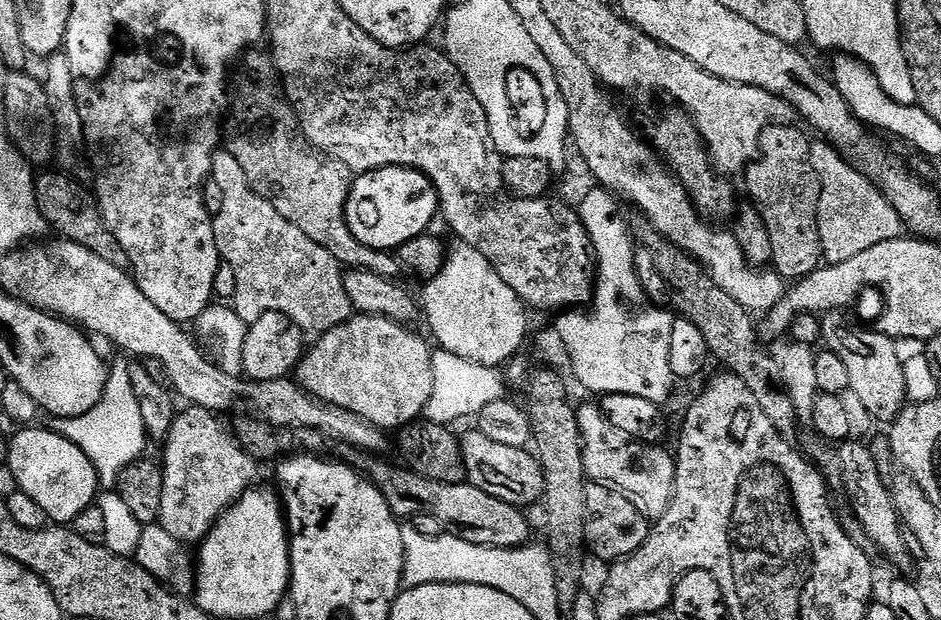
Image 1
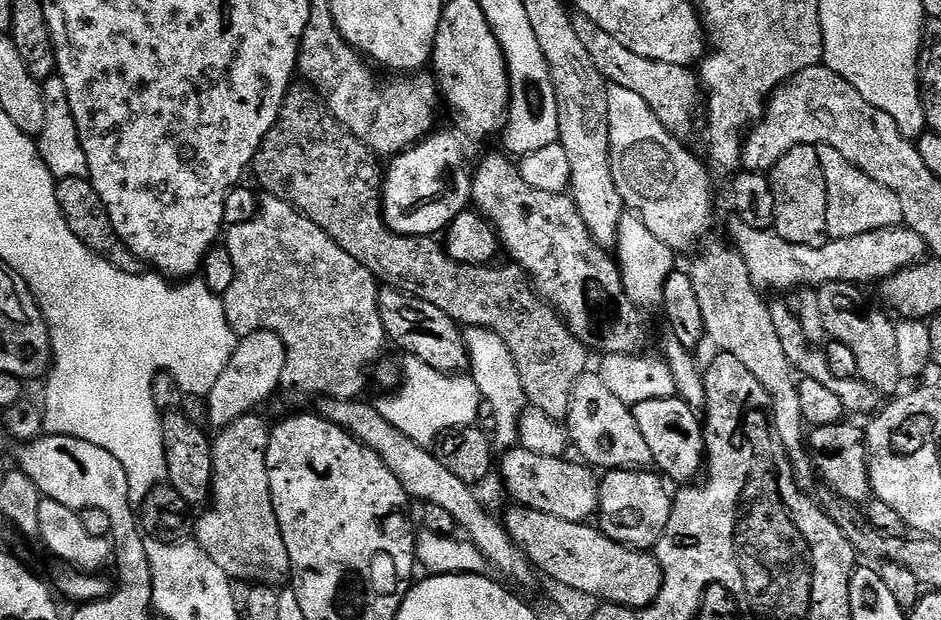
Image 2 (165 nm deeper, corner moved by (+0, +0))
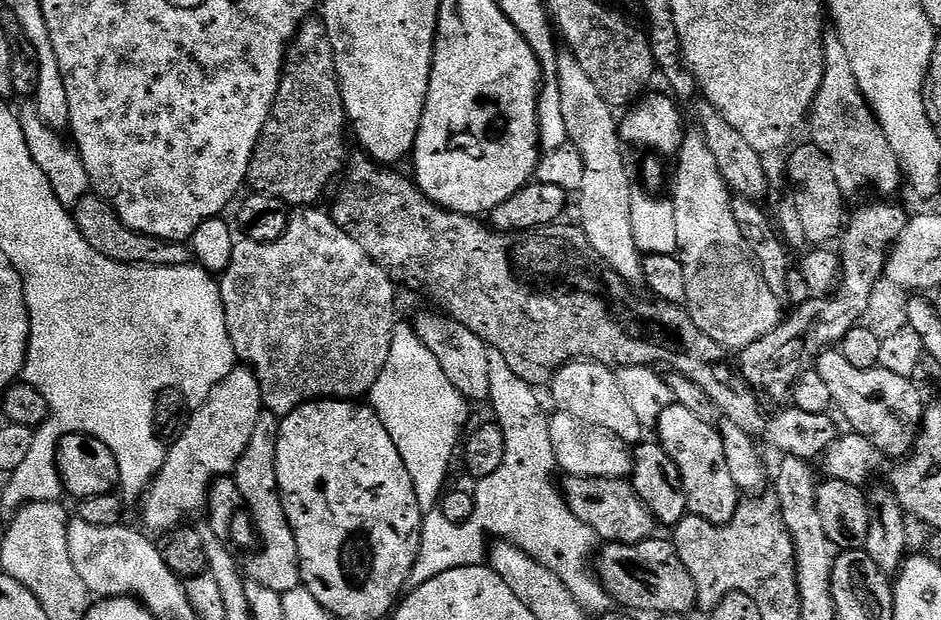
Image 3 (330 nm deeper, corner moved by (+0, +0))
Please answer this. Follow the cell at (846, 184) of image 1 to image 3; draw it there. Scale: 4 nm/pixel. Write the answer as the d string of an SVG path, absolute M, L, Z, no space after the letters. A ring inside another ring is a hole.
M828 34L824 37L824 84L818 90L816 101L812 104L810 113L810 125L812 124L811 143L818 146L818 150L822 150L822 154L826 154L826 158L830 158L830 167L834 169L834 178L838 178L838 190L844 193L845 197L852 198L855 192L860 192L863 188L873 188L876 192L881 192L881 197L892 198L896 191L899 190L900 184L902 188L902 173L900 170L900 160L894 154L894 150L890 150L890 142L886 142L886 134L880 129L880 124L876 121L876 116L868 106L868 101L864 99L864 95L860 93L860 87L856 84L854 78L854 70L850 66L850 58L846 54L846 46L842 46L840 37L835 34Z

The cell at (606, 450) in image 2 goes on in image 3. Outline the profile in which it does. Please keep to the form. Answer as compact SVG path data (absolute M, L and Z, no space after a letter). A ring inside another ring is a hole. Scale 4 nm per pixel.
M586 359L571 361L556 369L550 381L551 388L552 400L559 411L569 412L582 422L610 430L610 434L629 446L641 443L643 436L640 435L646 432L645 425L638 422L626 394L622 394L622 386L618 386L615 371L609 365Z

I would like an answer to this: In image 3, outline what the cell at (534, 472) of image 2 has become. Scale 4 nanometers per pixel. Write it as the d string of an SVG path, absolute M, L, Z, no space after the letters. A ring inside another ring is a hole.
M565 475L562 480L562 495L570 506L574 518L586 522L601 541L614 544L637 544L653 539L658 521L651 510L638 498L631 483L621 478L582 478Z

